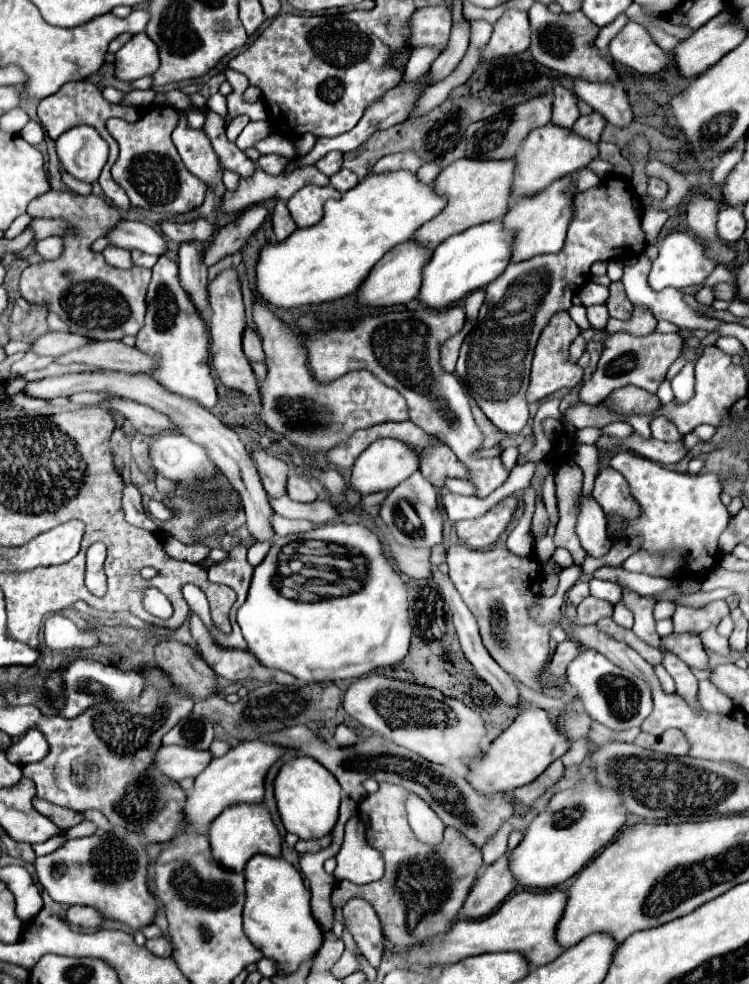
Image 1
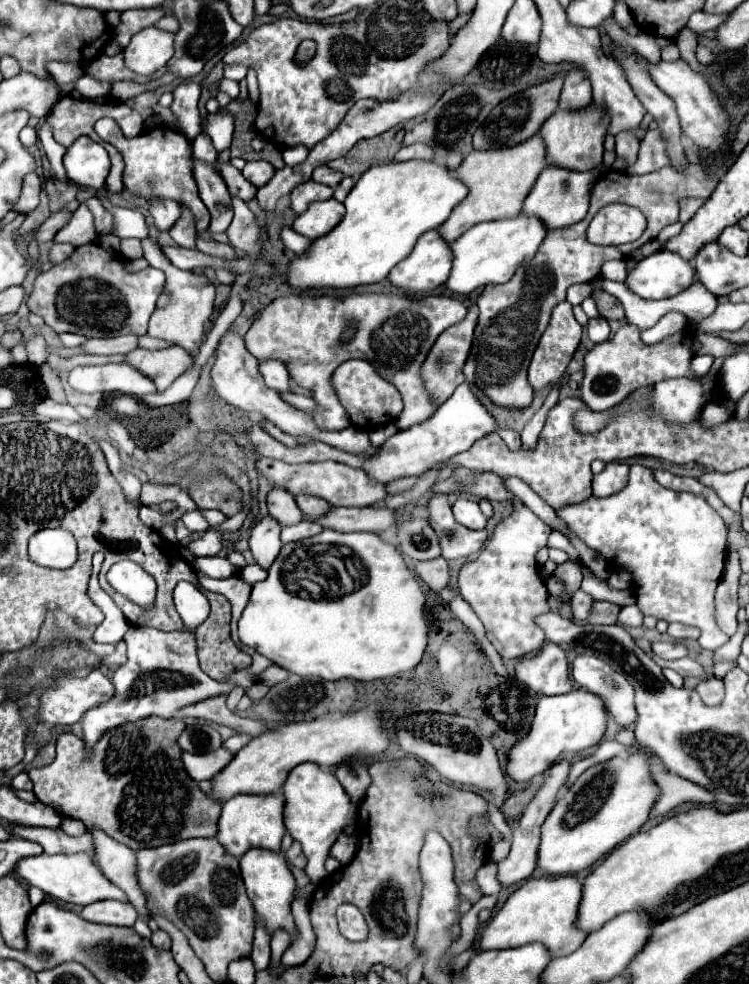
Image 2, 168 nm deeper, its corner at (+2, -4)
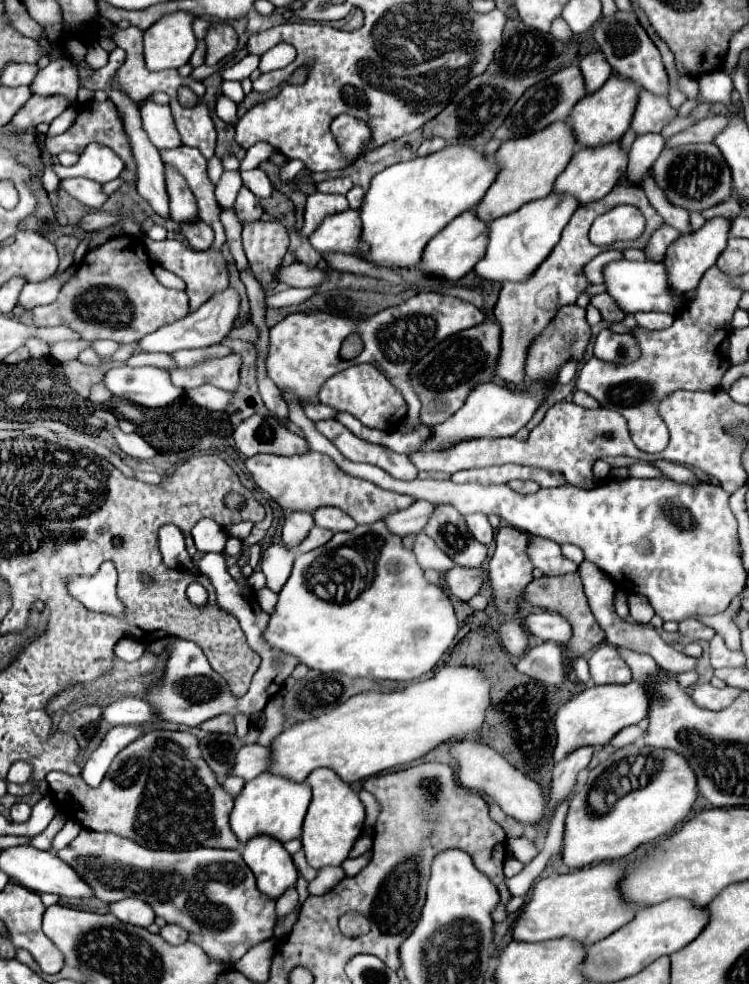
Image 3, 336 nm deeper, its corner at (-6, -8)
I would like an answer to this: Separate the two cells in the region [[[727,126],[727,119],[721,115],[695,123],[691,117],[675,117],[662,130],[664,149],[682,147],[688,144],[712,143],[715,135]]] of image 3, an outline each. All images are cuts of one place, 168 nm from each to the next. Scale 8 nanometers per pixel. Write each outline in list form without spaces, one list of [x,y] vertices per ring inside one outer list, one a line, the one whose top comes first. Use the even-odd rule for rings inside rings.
[[[721,115],[698,121],[667,139],[664,139],[664,149],[682,147],[688,144],[712,143],[715,135],[727,126],[727,119]]]
[[[689,116],[675,117],[669,122],[669,124],[665,125],[664,129],[662,130],[662,135],[664,139],[667,139],[694,124],[695,121],[693,121],[693,119],[691,119]]]

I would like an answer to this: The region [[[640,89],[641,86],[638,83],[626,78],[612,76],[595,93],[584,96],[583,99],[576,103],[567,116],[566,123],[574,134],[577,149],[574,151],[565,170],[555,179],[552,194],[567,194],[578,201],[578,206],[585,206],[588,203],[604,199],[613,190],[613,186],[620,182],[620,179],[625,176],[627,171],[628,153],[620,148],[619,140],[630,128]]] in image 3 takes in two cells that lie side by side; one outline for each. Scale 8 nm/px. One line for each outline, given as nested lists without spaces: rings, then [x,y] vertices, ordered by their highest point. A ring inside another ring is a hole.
[[[612,76],[595,93],[576,103],[566,123],[574,134],[577,148],[604,147],[605,144],[619,142],[630,128],[640,89],[638,83]]]
[[[615,142],[604,147],[577,148],[565,170],[555,179],[552,194],[567,194],[578,201],[578,206],[604,199],[627,171],[628,153],[619,144]]]

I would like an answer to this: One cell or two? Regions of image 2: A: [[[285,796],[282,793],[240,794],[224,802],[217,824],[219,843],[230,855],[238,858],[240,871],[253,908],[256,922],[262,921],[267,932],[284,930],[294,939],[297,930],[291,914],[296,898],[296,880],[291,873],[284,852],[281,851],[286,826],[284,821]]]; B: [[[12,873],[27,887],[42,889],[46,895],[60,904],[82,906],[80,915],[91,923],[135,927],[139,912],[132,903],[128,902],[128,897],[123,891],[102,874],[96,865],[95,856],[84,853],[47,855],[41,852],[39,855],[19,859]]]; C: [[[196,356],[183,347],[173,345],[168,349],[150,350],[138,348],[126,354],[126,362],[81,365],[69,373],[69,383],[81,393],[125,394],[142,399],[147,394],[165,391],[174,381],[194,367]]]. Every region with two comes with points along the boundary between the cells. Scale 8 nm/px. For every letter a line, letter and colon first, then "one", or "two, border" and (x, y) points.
A: two, border (280, 850), (252, 847), (238, 858)
B: two, border (127, 902), (106, 898), (95, 900), (83, 907)
C: two, border (125, 362), (146, 375), (154, 383), (158, 391)

